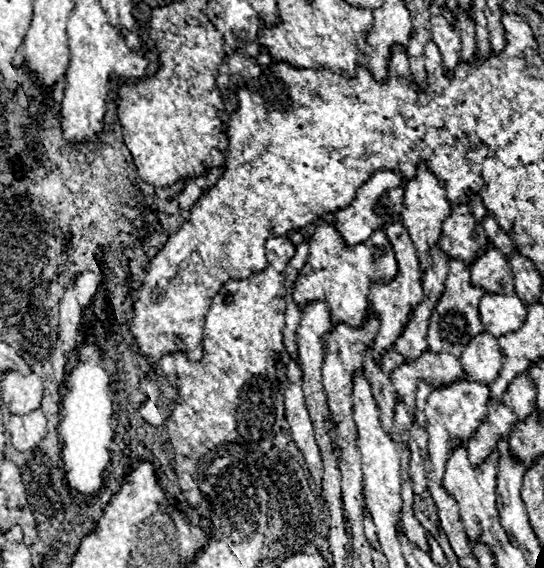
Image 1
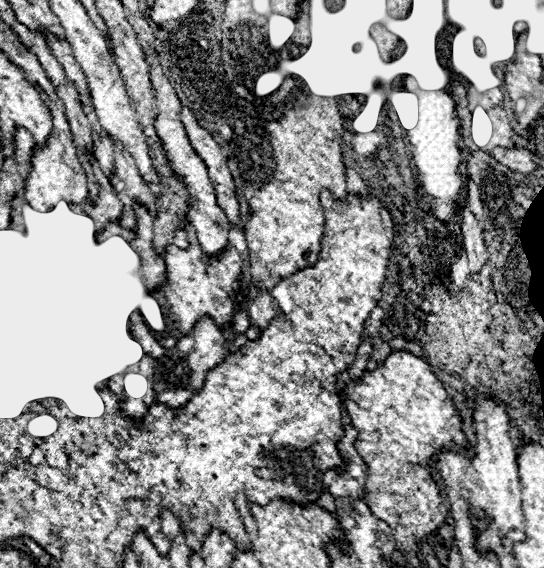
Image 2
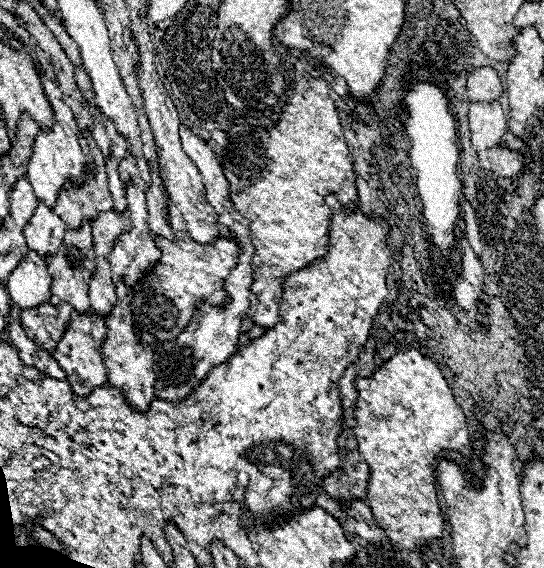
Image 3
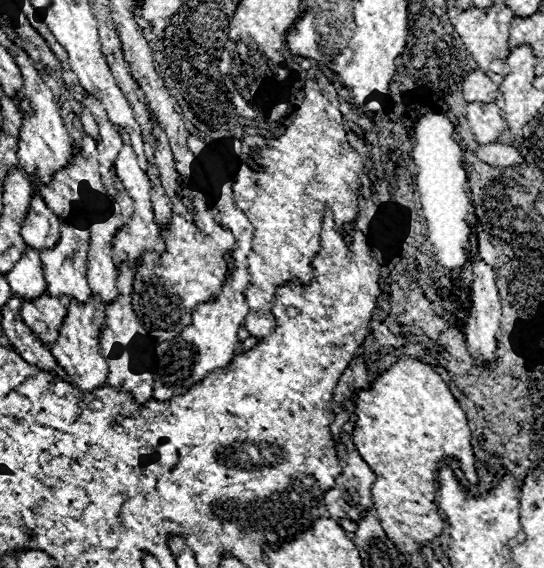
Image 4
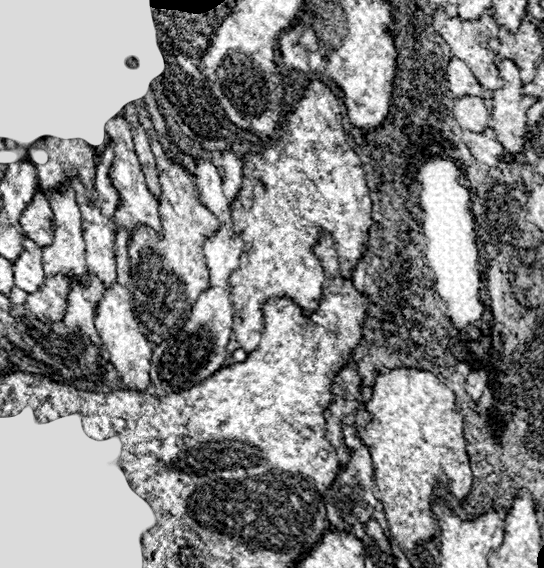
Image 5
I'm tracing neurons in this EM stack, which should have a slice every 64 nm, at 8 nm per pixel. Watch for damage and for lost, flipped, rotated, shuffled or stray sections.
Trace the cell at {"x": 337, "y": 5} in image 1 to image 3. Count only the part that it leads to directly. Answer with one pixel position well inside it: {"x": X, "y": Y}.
{"x": 299, "y": 555}

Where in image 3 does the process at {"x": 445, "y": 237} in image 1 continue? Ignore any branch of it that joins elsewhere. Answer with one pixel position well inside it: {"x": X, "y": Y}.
{"x": 78, "y": 354}

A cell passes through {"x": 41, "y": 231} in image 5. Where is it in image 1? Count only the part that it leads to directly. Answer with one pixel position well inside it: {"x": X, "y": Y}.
{"x": 481, "y": 362}

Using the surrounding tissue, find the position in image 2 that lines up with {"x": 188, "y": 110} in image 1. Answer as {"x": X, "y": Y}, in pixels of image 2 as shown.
{"x": 385, "y": 428}

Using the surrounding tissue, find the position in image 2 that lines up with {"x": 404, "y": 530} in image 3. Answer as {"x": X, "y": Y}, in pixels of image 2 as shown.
{"x": 406, "y": 531}

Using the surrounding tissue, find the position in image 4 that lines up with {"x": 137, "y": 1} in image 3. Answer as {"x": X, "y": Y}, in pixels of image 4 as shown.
{"x": 135, "y": 0}

